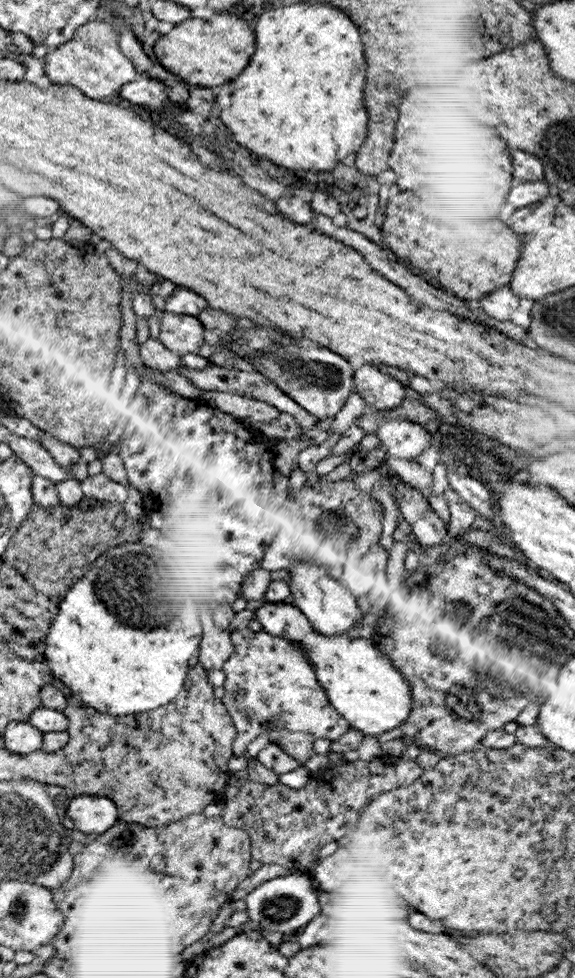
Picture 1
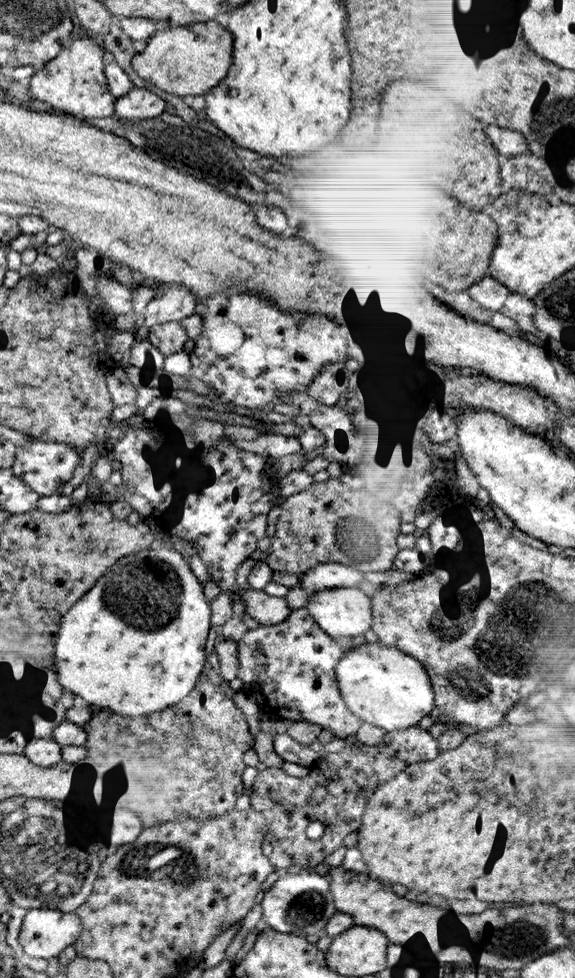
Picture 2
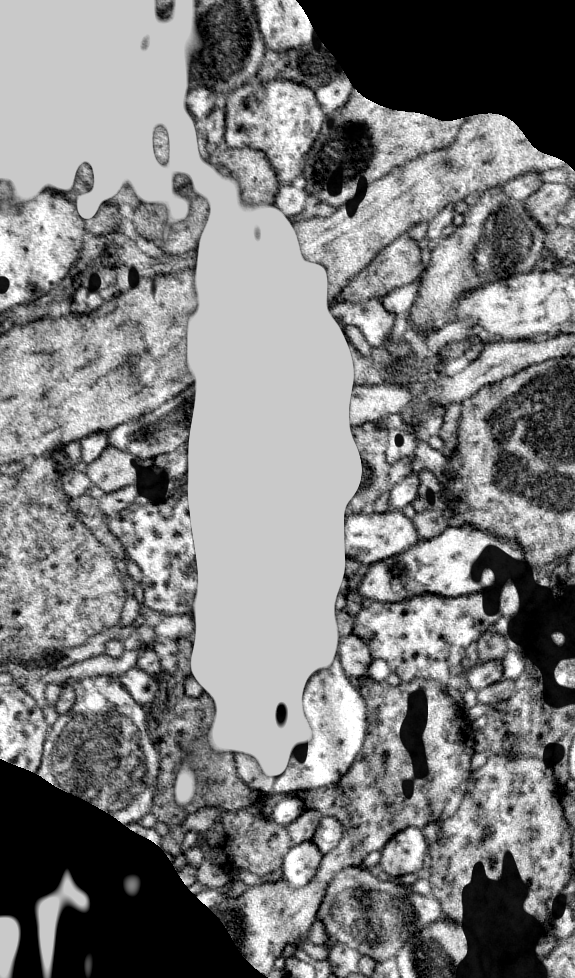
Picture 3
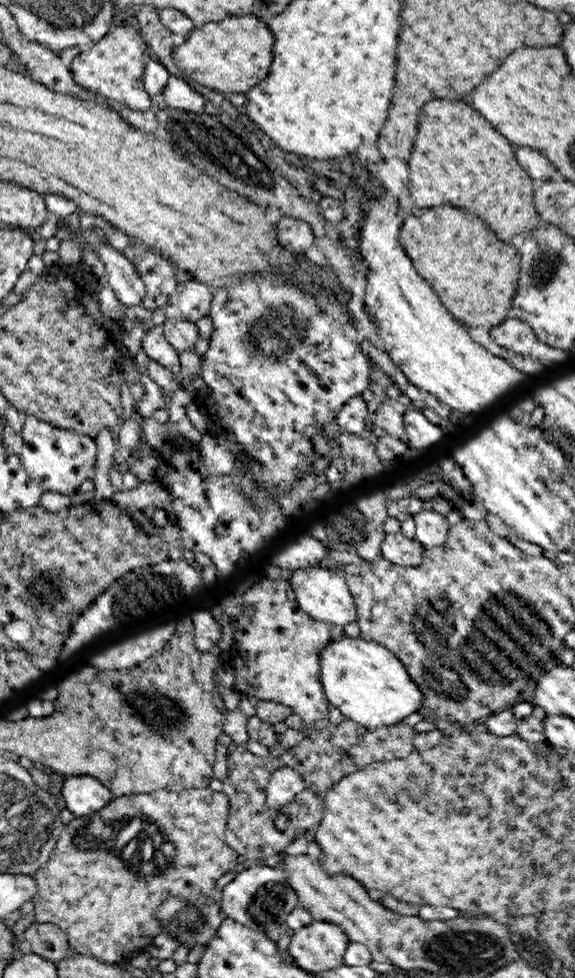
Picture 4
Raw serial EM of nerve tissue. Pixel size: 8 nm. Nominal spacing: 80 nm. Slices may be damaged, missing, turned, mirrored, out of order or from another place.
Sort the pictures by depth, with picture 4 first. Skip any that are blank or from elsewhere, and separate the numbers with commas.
4, 2, 1, 3

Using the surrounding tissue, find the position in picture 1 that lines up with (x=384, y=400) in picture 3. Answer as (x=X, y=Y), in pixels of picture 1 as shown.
(x=410, y=503)

